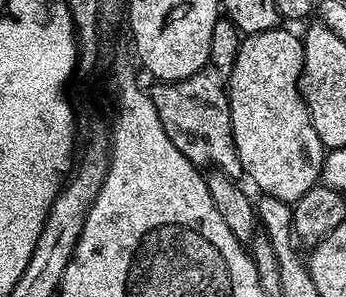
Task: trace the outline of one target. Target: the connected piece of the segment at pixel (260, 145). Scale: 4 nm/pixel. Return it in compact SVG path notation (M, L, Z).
M286 27L270 28L264 32L244 35L239 42L237 56L233 62L233 74L227 83L227 98L231 129L241 158L243 176L251 179L264 196L294 202L300 200L308 190L320 183L323 172L325 149L299 92L299 75L303 69L303 41L298 35L286 32Z

